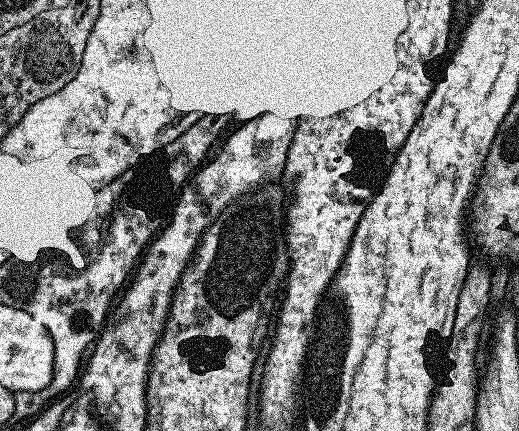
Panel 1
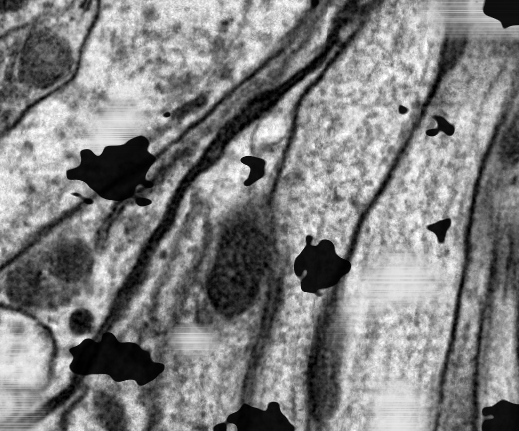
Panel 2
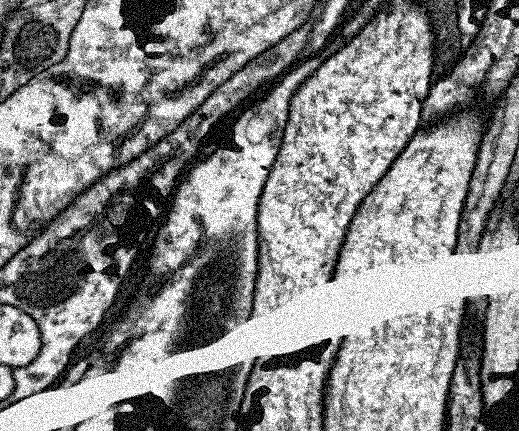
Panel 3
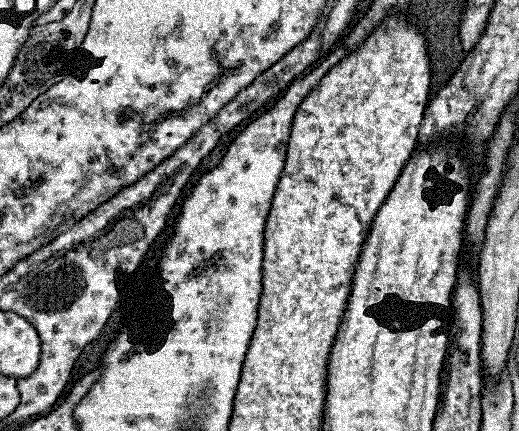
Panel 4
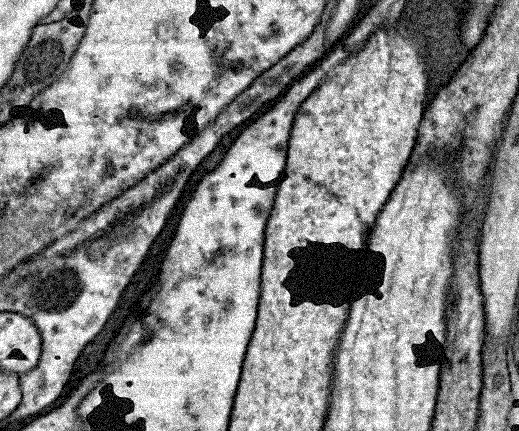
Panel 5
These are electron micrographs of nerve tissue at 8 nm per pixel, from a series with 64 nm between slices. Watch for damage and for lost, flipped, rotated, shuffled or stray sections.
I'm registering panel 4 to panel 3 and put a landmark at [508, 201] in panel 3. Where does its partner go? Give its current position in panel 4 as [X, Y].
[511, 212]

